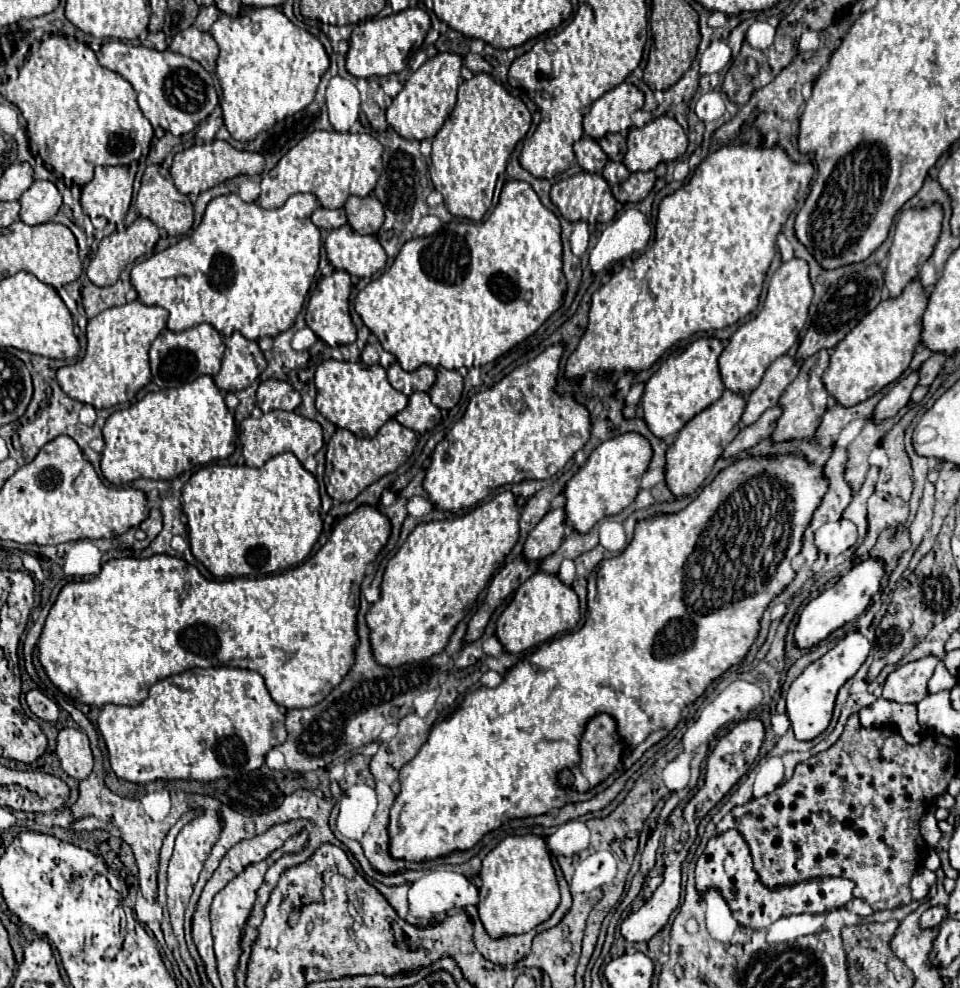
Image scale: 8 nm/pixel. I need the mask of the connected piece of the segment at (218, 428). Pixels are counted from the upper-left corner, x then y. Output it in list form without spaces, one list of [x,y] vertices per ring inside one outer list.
[[[199,376],[195,382],[183,384],[179,388],[149,392],[143,400],[131,404],[129,408],[113,412],[103,426],[103,438],[105,438],[105,450],[101,454],[101,472],[111,484],[119,486],[137,478],[173,480],[181,472],[205,466],[213,460],[223,460],[235,452],[237,430],[233,414],[227,410],[223,394],[215,386],[213,378]]]

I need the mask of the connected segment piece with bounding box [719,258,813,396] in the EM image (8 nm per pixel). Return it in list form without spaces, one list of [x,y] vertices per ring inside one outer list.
[[[799,258],[783,262],[769,282],[767,298],[763,302],[761,312],[753,320],[745,322],[731,336],[729,344],[719,356],[719,372],[727,390],[739,396],[747,396],[759,386],[769,364],[779,356],[787,354],[789,348],[797,342],[799,332],[807,322],[807,308],[811,304],[811,298],[813,288],[809,282],[809,266]]]

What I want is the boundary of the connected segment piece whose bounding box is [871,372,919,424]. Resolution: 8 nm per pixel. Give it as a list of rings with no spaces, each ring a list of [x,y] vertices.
[[[911,372],[909,376],[901,378],[901,380],[889,390],[889,394],[885,394],[885,396],[881,398],[881,402],[879,402],[877,408],[873,410],[871,420],[873,420],[875,424],[881,424],[883,420],[895,416],[903,406],[907,406],[909,396],[911,396],[913,388],[917,386],[917,378],[919,378],[917,372]]]

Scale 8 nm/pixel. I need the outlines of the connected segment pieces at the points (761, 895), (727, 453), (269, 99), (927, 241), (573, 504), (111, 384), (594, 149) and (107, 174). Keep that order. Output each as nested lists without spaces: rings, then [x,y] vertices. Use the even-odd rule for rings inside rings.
[[[729,830],[723,836],[713,836],[705,852],[697,860],[695,886],[699,896],[705,896],[711,888],[719,890],[727,900],[733,918],[745,930],[763,930],[783,918],[783,914],[829,914],[835,908],[843,908],[851,900],[853,882],[845,878],[821,878],[811,882],[801,882],[787,888],[767,888],[761,884],[759,876],[751,868],[751,856],[745,840],[739,832]]]
[[[777,406],[775,408],[769,408],[755,424],[741,428],[739,436],[723,450],[723,458],[735,458],[741,452],[747,452],[755,444],[759,444],[761,440],[769,438],[771,432],[775,430],[775,422],[777,422],[779,414],[781,414],[781,410]]]
[[[255,8],[255,12],[242,15],[242,19],[241,15],[233,17],[221,14],[219,20],[211,26],[211,36],[219,46],[215,72],[222,90],[220,107],[223,120],[229,134],[239,142],[249,142],[279,120],[285,120],[287,116],[307,108],[307,104],[311,104],[315,98],[321,76],[329,70],[329,56],[323,44],[307,30],[301,30],[289,22],[279,8]]]
[[[933,204],[931,208],[923,208],[923,210],[903,210],[897,224],[895,224],[895,236],[893,236],[893,244],[891,250],[887,254],[887,266],[885,266],[885,286],[889,290],[891,298],[897,298],[903,288],[917,278],[921,266],[929,260],[937,240],[939,240],[939,232],[941,232],[941,220],[943,220],[943,210],[939,204]]]
[[[633,432],[597,446],[589,460],[565,486],[565,524],[579,534],[587,534],[599,520],[617,516],[623,508],[627,508],[639,492],[639,482],[649,466],[651,454],[649,442]]]
[[[139,300],[103,310],[101,314],[91,318],[87,324],[87,352],[85,352],[83,360],[57,370],[59,386],[63,388],[63,392],[67,396],[71,396],[73,400],[79,400],[83,404],[91,404],[95,410],[109,408],[119,402],[129,402],[151,380],[149,348],[151,348],[151,342],[157,338],[157,334],[165,328],[165,324],[167,324],[167,310],[165,308],[145,306]]]
[[[583,136],[575,144],[575,156],[577,156],[579,166],[583,170],[591,172],[591,174],[601,174],[605,162],[607,162],[607,156],[601,150],[601,146],[593,138],[589,138],[589,136]]]
[[[97,166],[95,178],[81,190],[81,208],[89,218],[103,216],[121,224],[131,204],[131,192],[133,176],[127,166]]]

